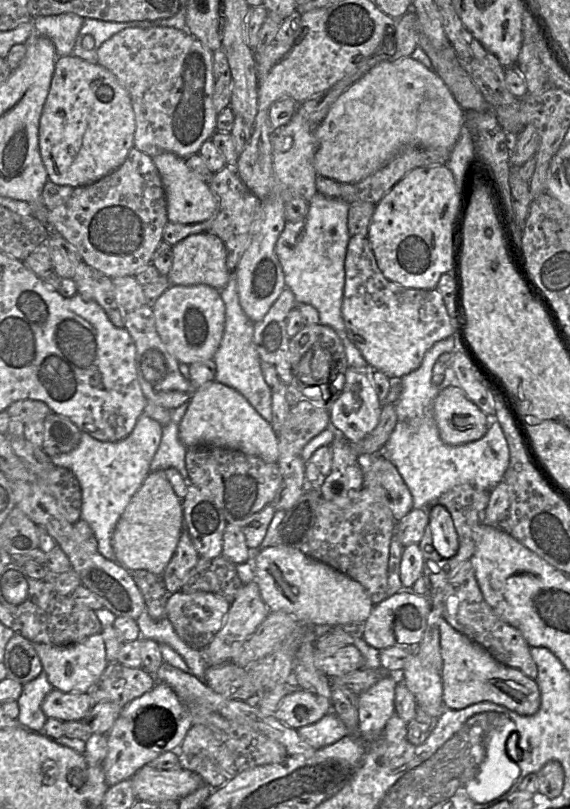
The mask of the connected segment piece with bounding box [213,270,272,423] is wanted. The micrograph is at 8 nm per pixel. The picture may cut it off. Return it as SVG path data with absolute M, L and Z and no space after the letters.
M236 270L230 271L227 284L221 290L225 305L224 333L213 357L216 365L215 382L238 391L257 413L268 423L272 422L272 388L265 382L261 360L253 343L253 324L242 310L237 291Z

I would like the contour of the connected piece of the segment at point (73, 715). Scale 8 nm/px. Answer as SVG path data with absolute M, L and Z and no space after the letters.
M53 689L44 699L42 710L47 718L62 722L81 721L89 713L93 702L86 692L64 693Z

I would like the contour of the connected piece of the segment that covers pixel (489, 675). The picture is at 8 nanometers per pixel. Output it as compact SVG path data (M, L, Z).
M444 618L439 620L443 685L443 707L460 710L479 702L491 702L520 715L535 714L541 704L541 695L535 680L520 670L498 662L488 651L455 630Z

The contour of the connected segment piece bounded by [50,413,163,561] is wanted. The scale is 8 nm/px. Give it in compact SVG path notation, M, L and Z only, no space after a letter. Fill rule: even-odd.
M143 413L132 432L119 441L104 442L82 432L75 449L50 457L53 465L71 470L78 479L82 492L81 519L91 527L98 552L108 560L116 561L112 547L114 529L130 500L151 472L150 464L159 447L162 429L159 422Z

